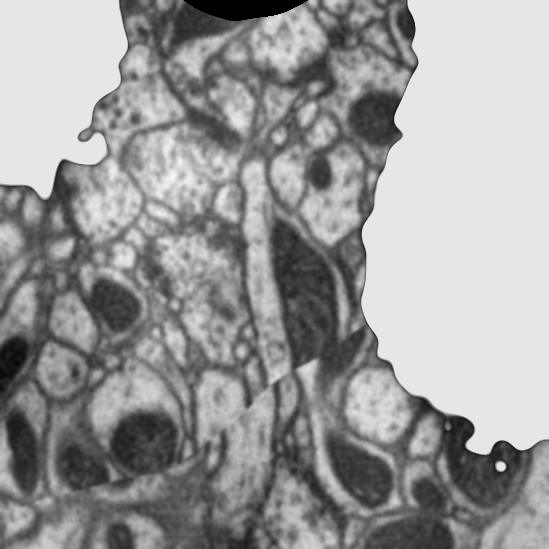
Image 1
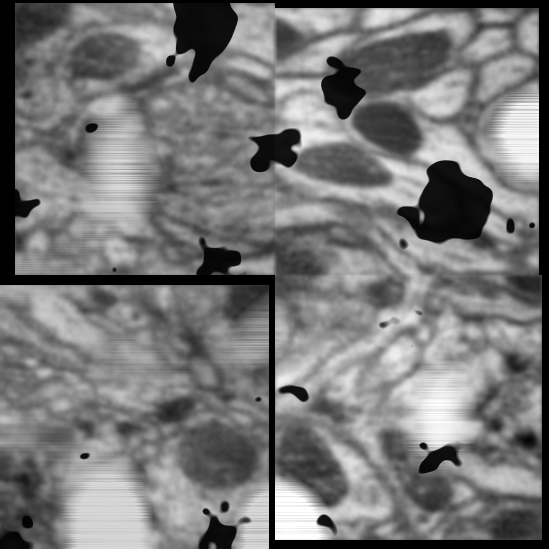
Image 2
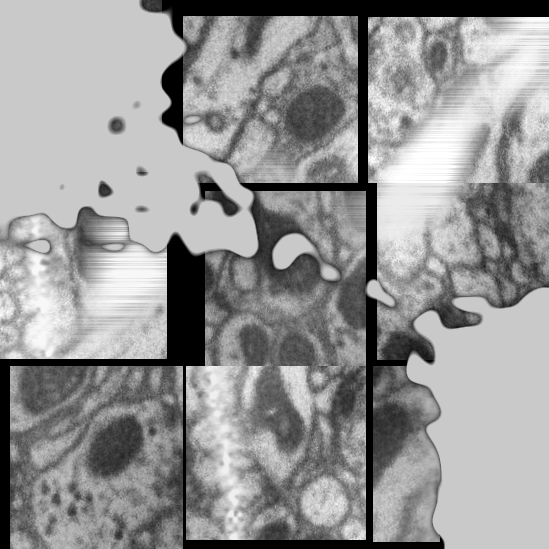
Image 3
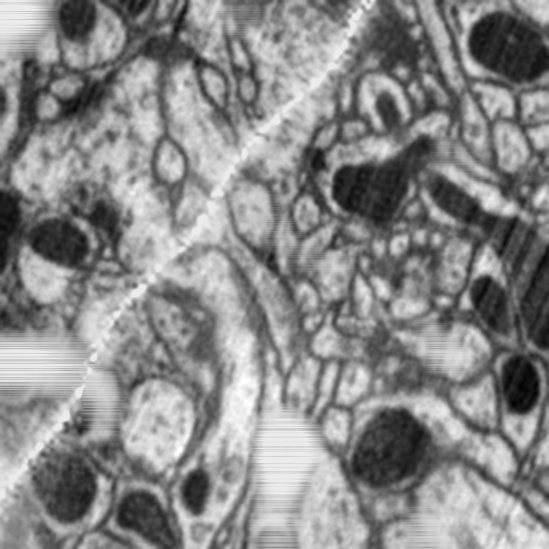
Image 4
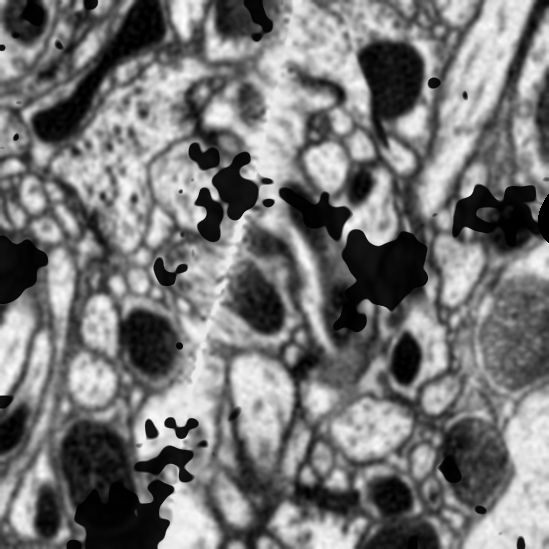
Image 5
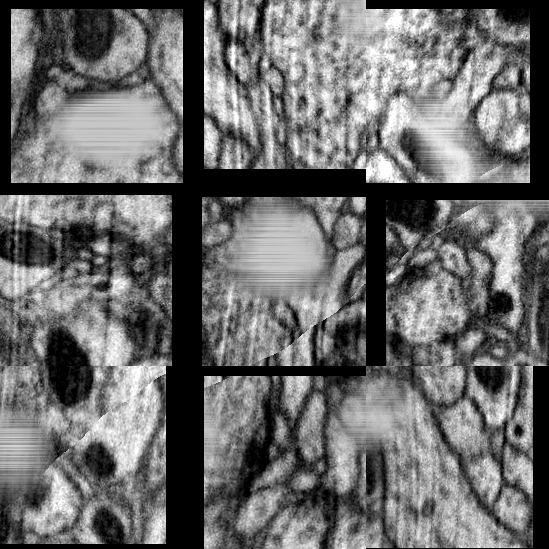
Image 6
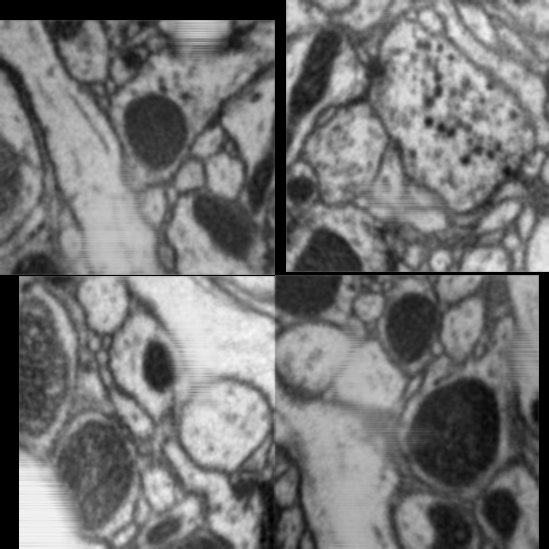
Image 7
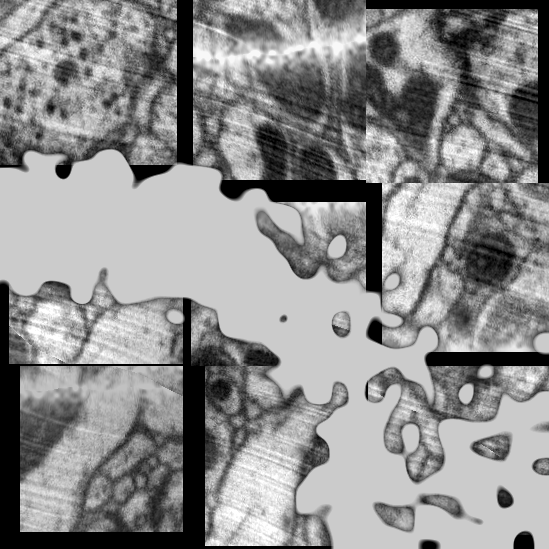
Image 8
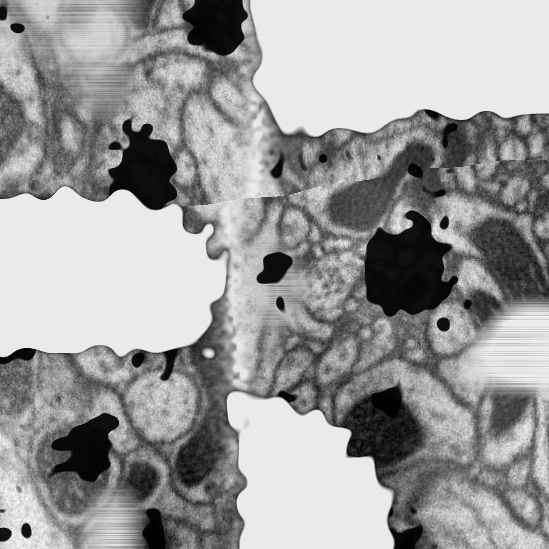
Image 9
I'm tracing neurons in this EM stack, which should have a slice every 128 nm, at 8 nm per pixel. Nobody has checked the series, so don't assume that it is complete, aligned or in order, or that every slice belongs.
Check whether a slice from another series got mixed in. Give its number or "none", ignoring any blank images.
2

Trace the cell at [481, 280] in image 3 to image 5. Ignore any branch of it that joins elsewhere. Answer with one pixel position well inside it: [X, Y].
[93, 384]

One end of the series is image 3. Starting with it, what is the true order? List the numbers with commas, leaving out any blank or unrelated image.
3, 8, 7, 5, 1, 9, 4, 6

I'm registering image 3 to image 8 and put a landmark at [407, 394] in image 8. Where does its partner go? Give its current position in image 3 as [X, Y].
[450, 234]

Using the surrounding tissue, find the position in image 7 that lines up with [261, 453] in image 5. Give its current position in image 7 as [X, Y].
[292, 426]

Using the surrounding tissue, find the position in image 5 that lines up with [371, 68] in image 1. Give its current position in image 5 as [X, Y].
[378, 31]

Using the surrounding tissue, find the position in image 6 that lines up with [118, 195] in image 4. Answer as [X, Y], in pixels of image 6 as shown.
[115, 209]

